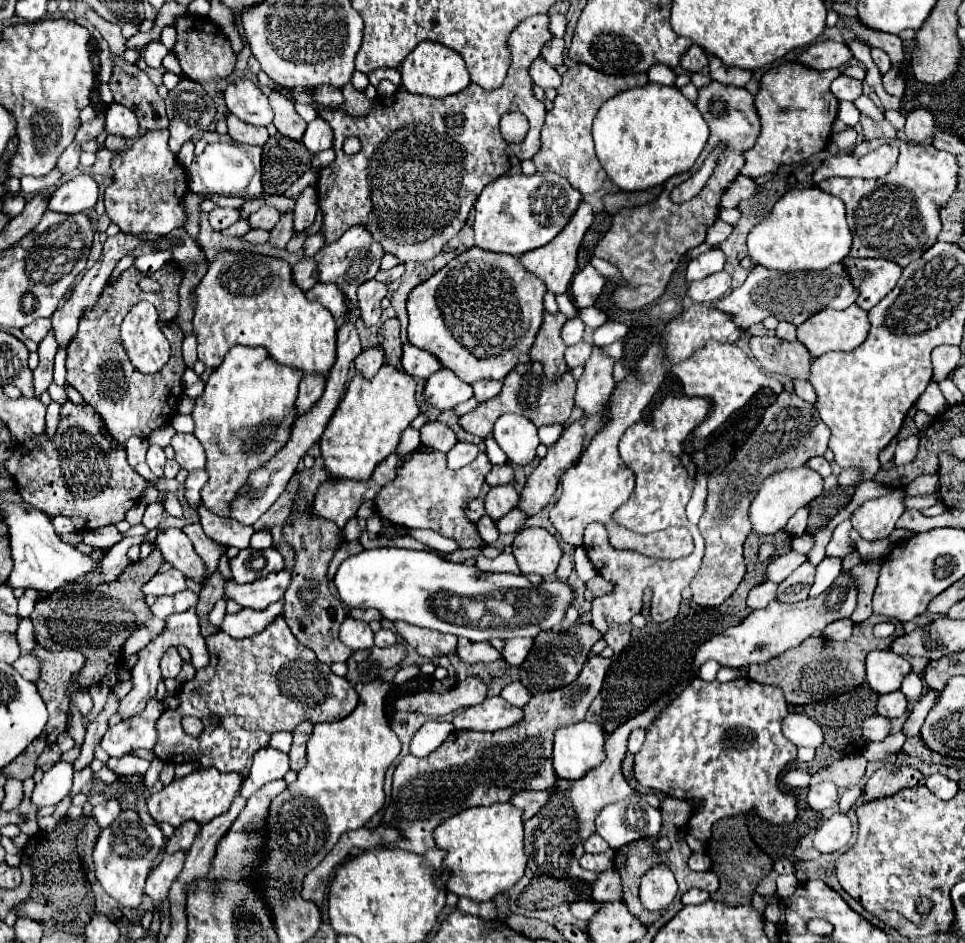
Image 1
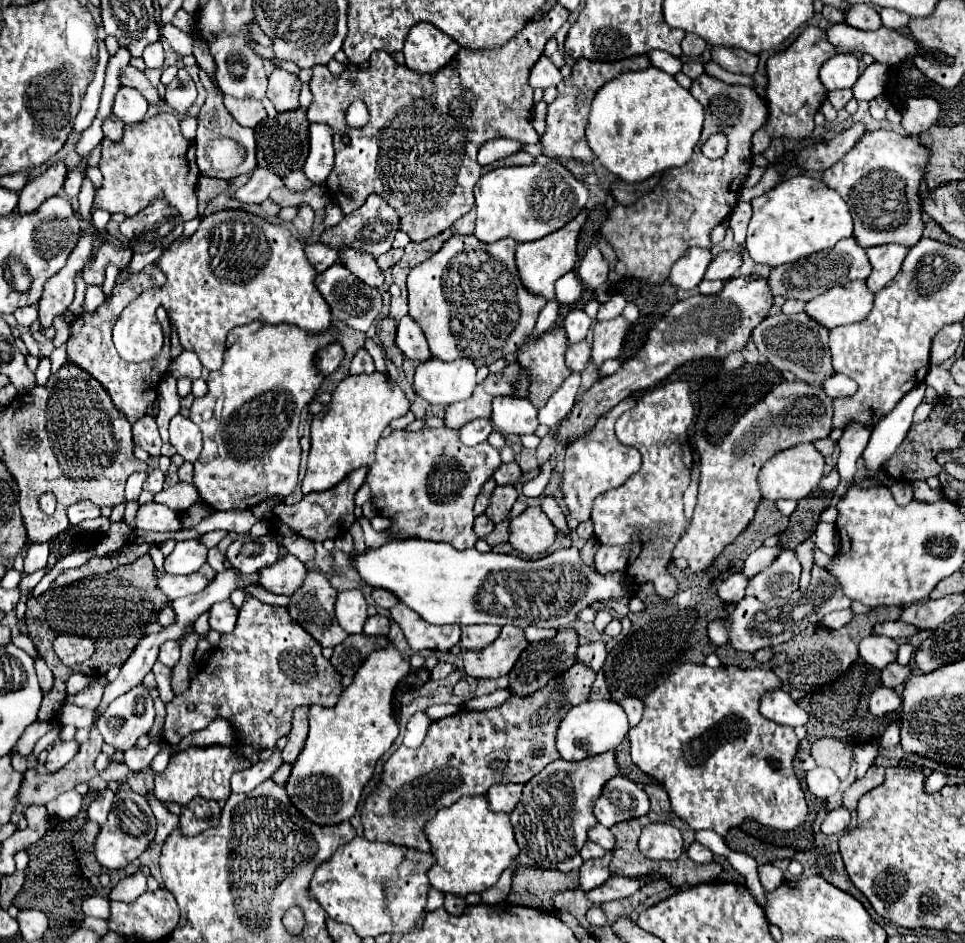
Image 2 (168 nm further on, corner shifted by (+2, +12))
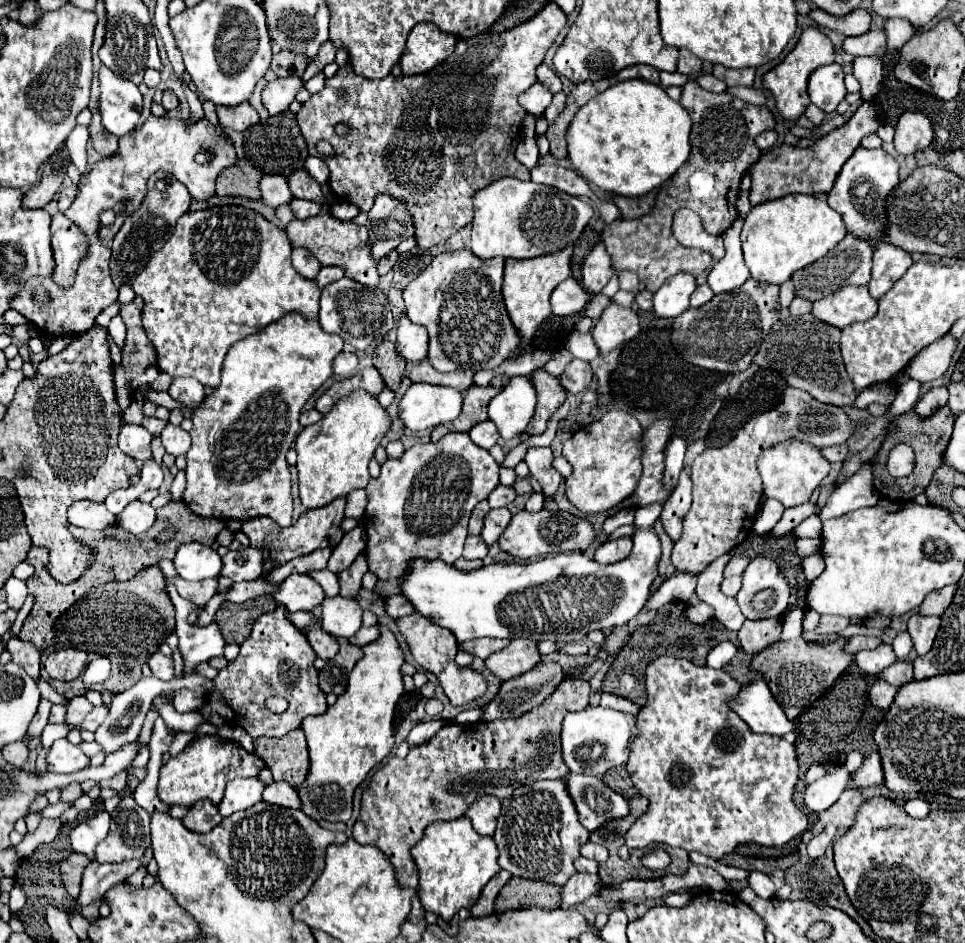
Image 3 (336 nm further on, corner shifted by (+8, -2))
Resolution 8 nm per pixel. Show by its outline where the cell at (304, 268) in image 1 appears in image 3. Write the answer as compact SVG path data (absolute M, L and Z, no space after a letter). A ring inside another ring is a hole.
M337 266L321 268L321 272L317 274L317 286L319 286L319 288L325 288L327 284L341 280L343 276L345 276L345 270L341 270L341 268L337 268Z

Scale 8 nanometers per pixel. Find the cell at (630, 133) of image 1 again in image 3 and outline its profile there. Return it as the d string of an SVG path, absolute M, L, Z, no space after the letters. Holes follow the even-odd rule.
M625 80L581 106L567 128L567 160L595 186L621 196L643 196L669 180L689 158L691 118L659 84Z

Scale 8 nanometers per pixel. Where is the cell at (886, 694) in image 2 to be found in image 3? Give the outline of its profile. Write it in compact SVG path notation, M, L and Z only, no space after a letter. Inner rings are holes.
M879 678L879 680L873 684L873 688L871 688L869 700L871 700L873 706L877 706L877 708L881 708L881 710L887 710L887 708L891 706L895 694L897 694L897 688L893 688L891 684L885 684L885 680Z

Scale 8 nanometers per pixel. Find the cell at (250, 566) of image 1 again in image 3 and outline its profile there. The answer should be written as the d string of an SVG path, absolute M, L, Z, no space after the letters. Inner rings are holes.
M233 548L223 556L221 574L233 582L257 580L263 574L263 552L257 548Z

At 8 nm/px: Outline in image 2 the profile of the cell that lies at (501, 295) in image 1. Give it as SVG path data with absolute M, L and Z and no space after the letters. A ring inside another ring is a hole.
M455 234L437 254L409 272L409 314L423 330L435 358L471 358L481 368L499 358L513 358L531 338L547 300L523 286L515 266L515 246L513 238L485 244L473 234Z

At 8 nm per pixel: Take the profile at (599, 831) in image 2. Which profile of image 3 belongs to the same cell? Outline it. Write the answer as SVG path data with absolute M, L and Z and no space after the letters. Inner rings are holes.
M587 842L587 844L581 846L581 856L591 858L591 860L597 860L597 862L605 862L607 860L607 848L601 846L601 844Z

